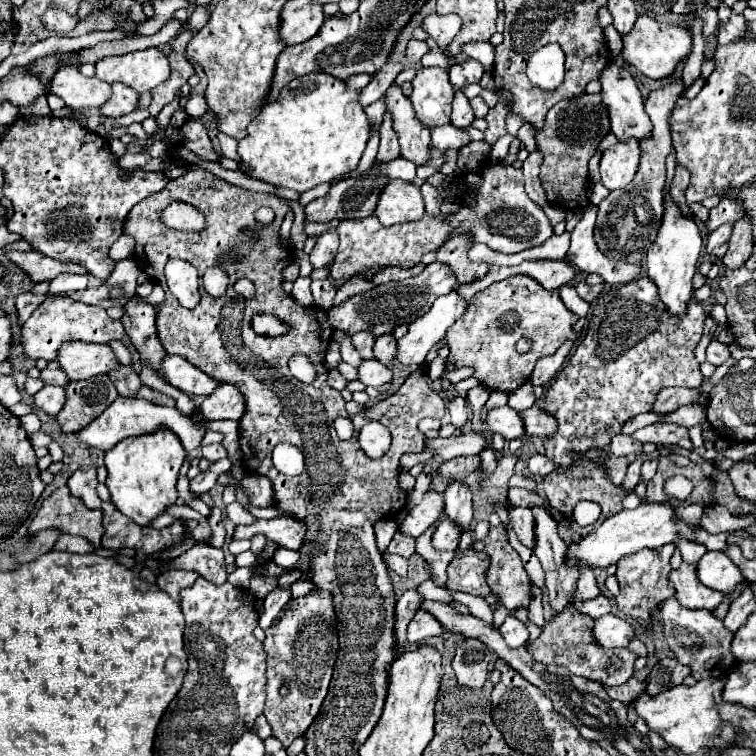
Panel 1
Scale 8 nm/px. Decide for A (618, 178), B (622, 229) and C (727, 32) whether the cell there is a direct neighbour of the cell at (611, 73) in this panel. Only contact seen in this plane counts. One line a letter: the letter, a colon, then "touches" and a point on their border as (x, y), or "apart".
A: touches (628, 139)
B: touches (649, 119)
C: apart

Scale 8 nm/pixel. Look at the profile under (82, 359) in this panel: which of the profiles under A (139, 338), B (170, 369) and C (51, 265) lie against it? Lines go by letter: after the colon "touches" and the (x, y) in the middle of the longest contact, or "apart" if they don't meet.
A: apart
B: apart
C: apart

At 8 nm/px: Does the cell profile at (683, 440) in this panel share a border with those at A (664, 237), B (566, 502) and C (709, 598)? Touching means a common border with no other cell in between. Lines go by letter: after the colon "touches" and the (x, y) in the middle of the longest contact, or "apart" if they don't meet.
A: apart
B: apart
C: apart

